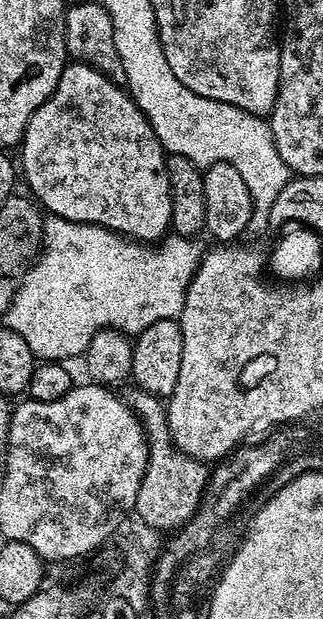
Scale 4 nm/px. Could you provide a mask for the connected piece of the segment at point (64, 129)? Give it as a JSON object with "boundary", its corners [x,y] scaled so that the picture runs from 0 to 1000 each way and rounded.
{"boundary":[[[220,99],[195,110],[161,155],[142,158],[142,166],[87,200],[62,231],[62,281],[80,286],[96,307],[90,312],[115,321],[127,338],[164,351],[319,365],[412,384],[418,391],[477,394],[517,383],[533,355],[517,244],[502,242],[502,229],[489,223],[498,223],[492,212],[471,207],[440,176],[381,141],[334,129],[334,123],[297,110]]]}

